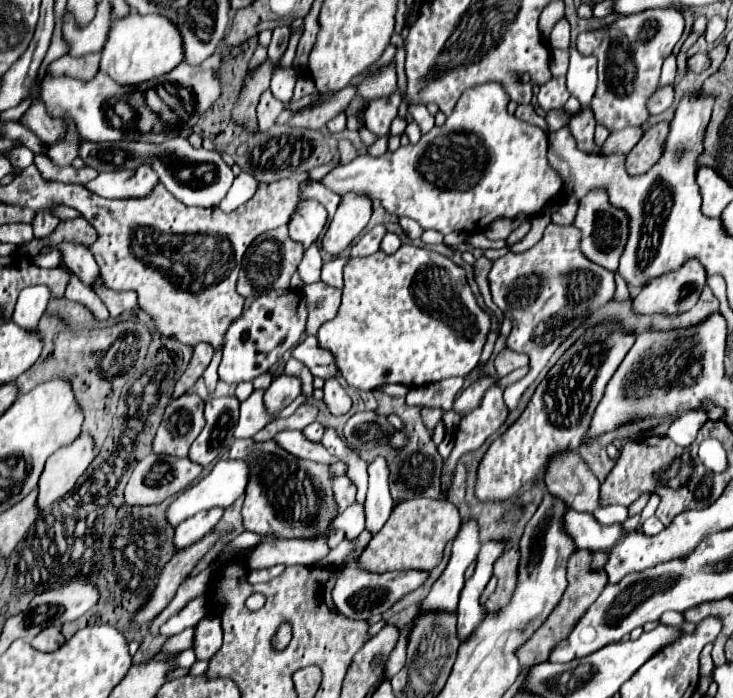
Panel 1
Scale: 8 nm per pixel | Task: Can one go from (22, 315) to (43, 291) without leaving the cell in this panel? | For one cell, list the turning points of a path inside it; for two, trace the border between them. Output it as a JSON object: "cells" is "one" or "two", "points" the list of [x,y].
{"cells":"one","points":[[28,304]]}

